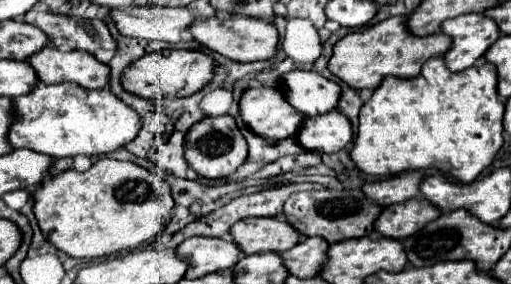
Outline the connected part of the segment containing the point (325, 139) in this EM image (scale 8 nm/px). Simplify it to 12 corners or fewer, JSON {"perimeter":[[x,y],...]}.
{"perimeter":[[346,116],[306,118],[296,134],[310,152],[332,154],[352,140]]}

